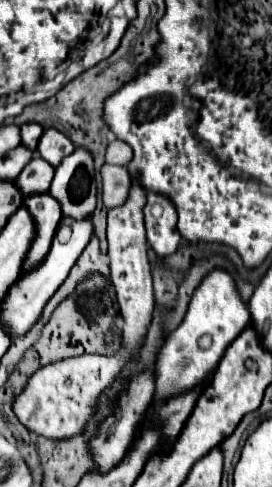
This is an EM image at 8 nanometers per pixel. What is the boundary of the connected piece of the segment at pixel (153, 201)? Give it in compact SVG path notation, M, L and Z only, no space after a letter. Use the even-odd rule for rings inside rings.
M152 192L148 194L148 202L144 206L144 224L148 244L158 258L170 256L178 250L182 238L176 230L176 210L168 198Z

